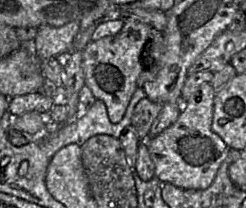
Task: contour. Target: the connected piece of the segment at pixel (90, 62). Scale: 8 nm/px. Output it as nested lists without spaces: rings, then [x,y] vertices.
[[[135,19],[124,20],[125,23],[118,33],[97,41],[91,41],[82,50],[85,85],[97,100],[105,103],[111,123],[121,121],[138,87],[137,80],[144,70],[142,58],[144,45],[153,29],[150,25]]]

